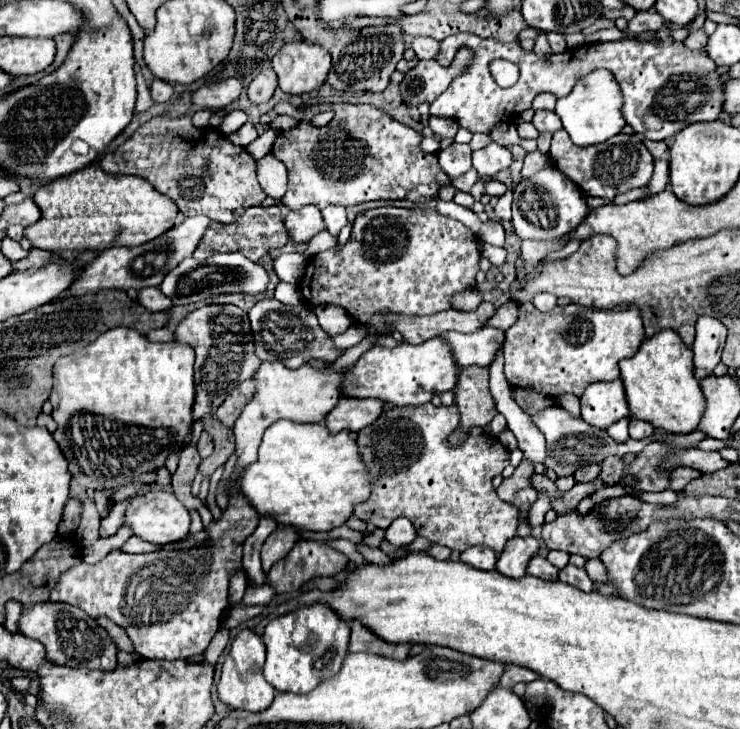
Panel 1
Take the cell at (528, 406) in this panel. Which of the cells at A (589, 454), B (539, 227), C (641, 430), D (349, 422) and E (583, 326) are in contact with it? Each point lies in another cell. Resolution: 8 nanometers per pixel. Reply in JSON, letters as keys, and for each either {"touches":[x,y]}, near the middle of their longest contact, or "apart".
{"A":{"touches":[543,409]},"B":"apart","C":"apart","D":"apart","E":{"touches":[534,390]}}

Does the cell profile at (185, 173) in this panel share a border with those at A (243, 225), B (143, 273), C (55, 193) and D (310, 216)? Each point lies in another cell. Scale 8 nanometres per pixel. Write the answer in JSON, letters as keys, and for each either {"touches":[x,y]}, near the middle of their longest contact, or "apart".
{"A":{"touches":[238,217]},"B":{"touches":[201,215]},"C":{"touches":[143,179]},"D":"apart"}

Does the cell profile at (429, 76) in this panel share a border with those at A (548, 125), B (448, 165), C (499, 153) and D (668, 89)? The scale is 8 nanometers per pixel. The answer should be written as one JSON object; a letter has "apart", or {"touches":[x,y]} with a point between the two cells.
{"A":"apart","B":"apart","C":"apart","D":{"touches":[443,90]}}

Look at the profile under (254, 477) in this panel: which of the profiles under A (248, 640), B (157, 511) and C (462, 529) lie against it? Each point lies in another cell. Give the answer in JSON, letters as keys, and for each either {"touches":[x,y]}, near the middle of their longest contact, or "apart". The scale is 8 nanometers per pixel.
{"A":"apart","B":"apart","C":{"touches":[367,471]}}

